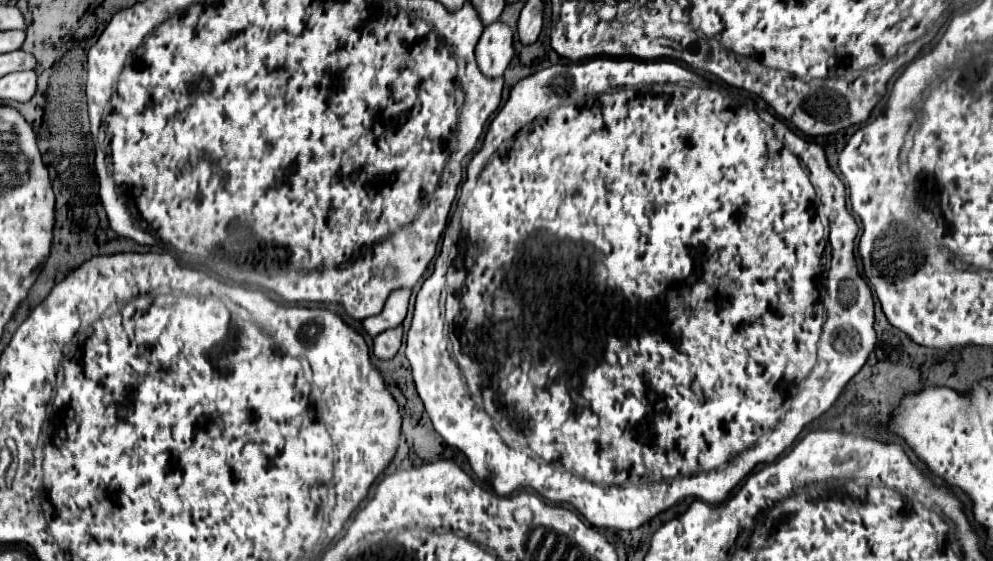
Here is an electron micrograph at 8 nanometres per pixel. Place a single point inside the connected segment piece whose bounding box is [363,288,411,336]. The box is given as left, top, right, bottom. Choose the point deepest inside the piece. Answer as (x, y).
(395, 309)

